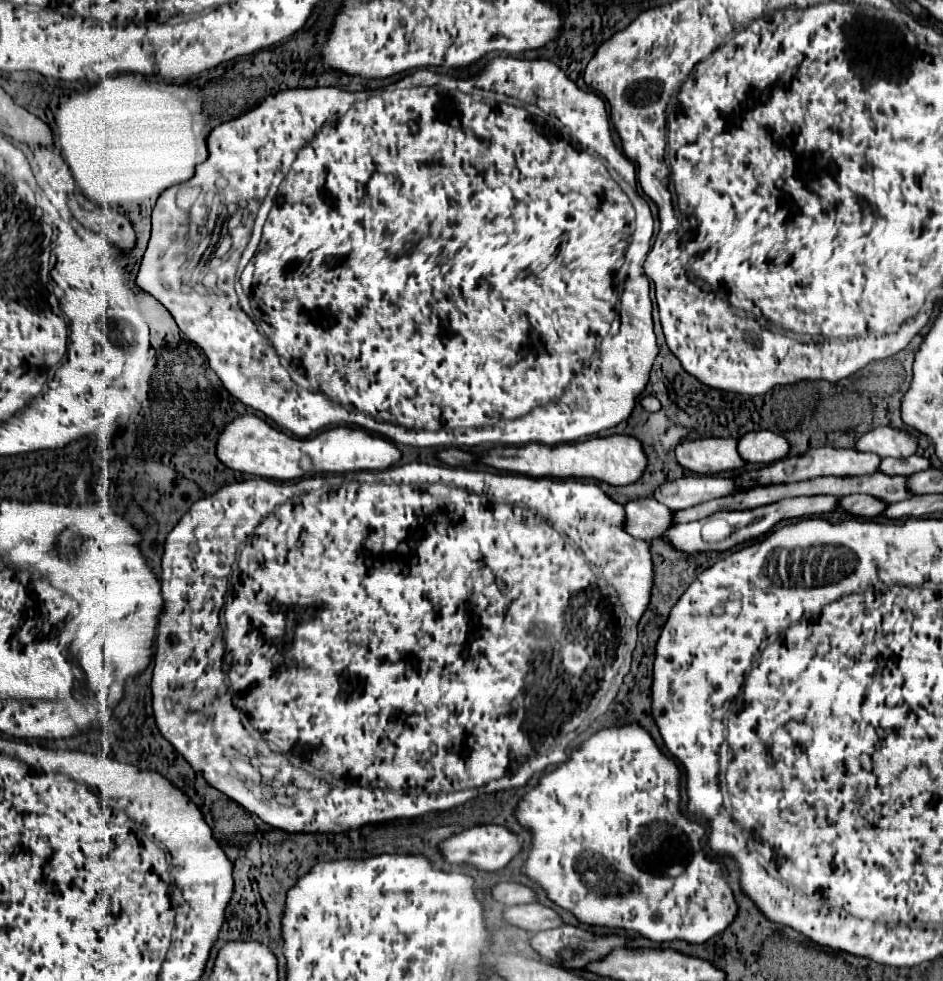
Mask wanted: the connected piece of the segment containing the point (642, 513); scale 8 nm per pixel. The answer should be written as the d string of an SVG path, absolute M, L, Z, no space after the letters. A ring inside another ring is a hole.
M653 498L631 500L625 504L625 510L627 510L629 534L641 540L647 540L647 542L663 536L667 530L671 530L677 524L673 510Z

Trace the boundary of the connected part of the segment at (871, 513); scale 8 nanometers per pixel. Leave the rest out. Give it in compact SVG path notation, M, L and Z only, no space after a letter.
M851 494L841 500L841 508L845 508L851 514L857 514L857 516L875 518L885 512L887 502L883 502L875 496L869 496L869 494Z

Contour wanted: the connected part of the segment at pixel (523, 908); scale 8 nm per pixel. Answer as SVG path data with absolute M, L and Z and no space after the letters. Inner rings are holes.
M539 902L511 906L505 910L505 918L507 918L507 922L511 922L523 930L529 930L529 932L559 928L563 924L563 918L553 908L547 908Z

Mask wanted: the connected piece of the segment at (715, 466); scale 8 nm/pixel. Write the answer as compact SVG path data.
M737 438L683 440L677 444L677 460L695 474L733 472L747 464L737 452L737 442Z

